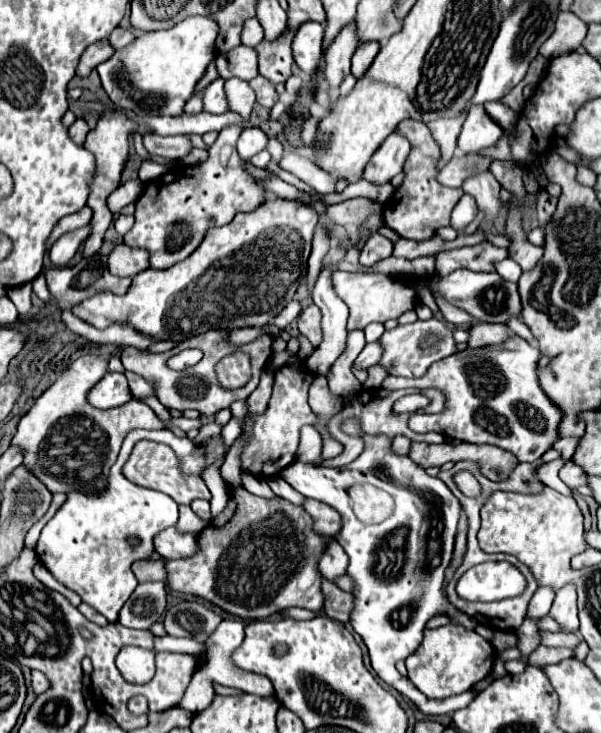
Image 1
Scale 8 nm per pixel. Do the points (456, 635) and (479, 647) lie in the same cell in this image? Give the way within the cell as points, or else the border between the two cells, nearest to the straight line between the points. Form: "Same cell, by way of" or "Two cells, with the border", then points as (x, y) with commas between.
Same cell, by way of (466, 648)

